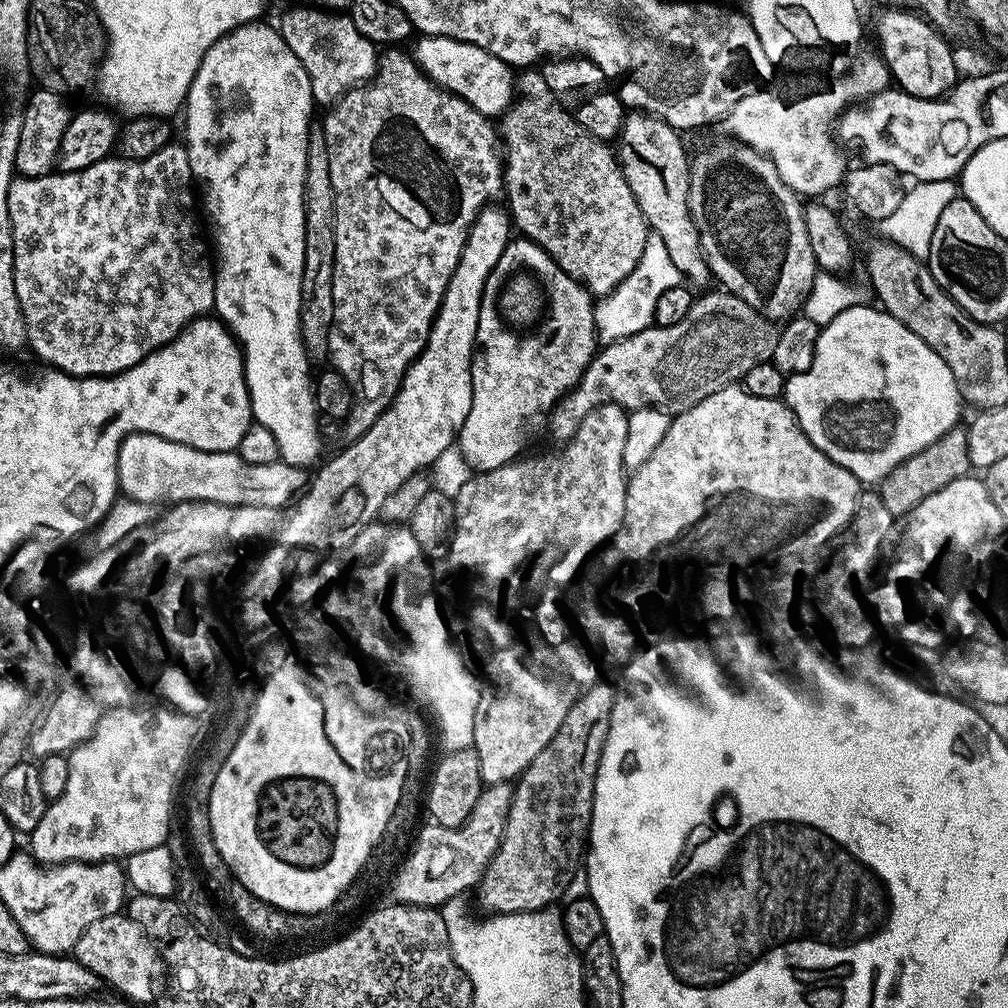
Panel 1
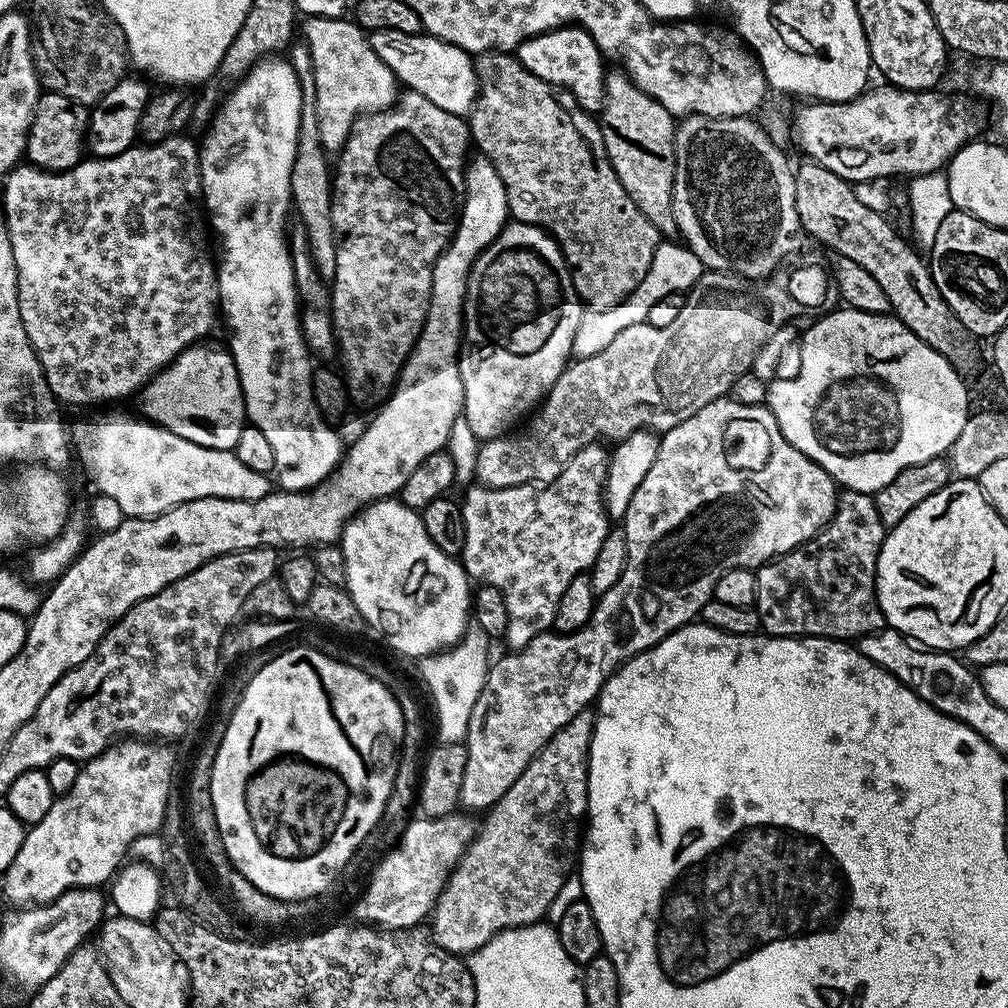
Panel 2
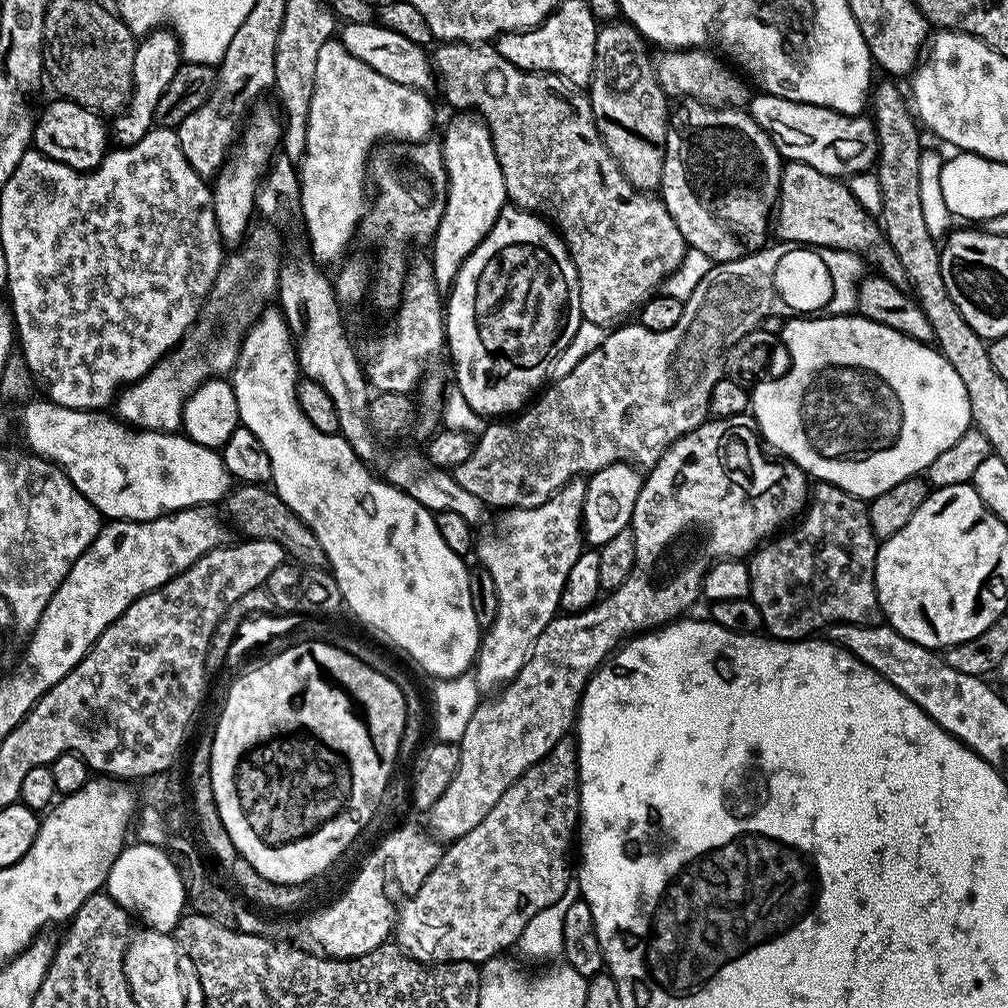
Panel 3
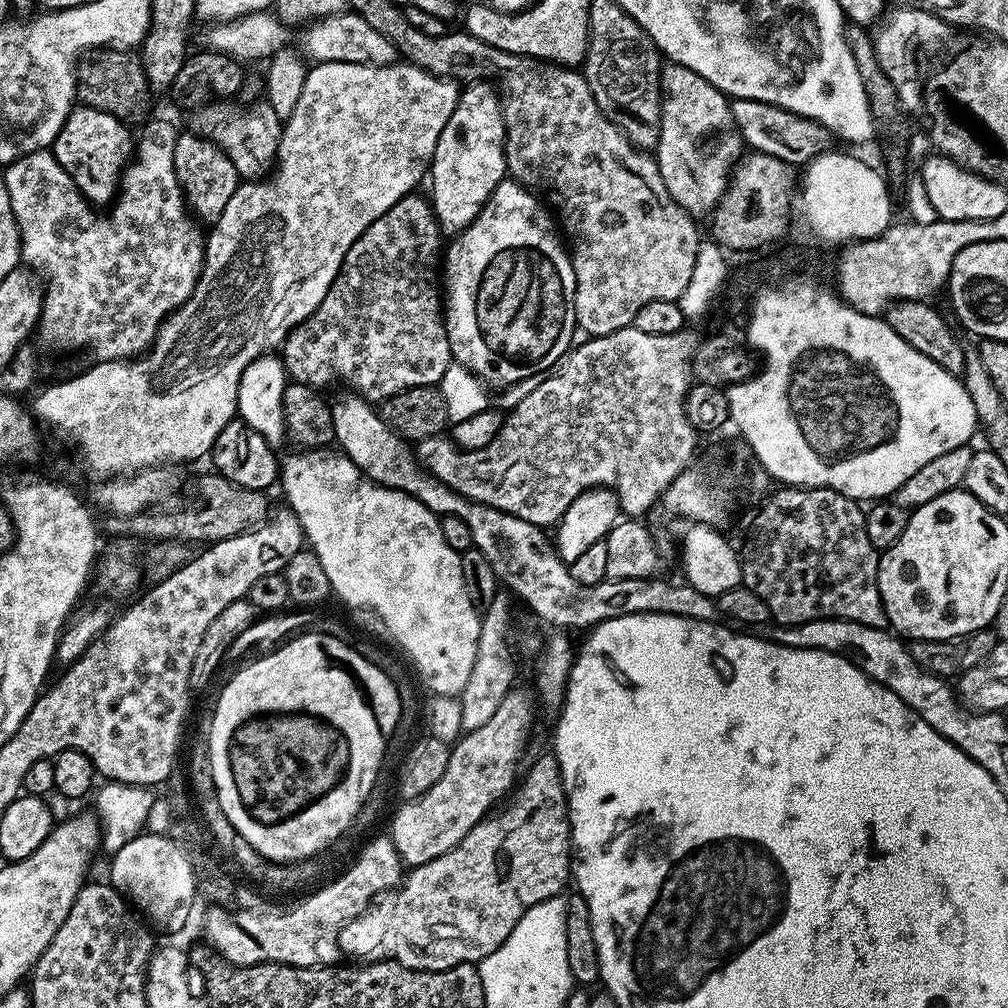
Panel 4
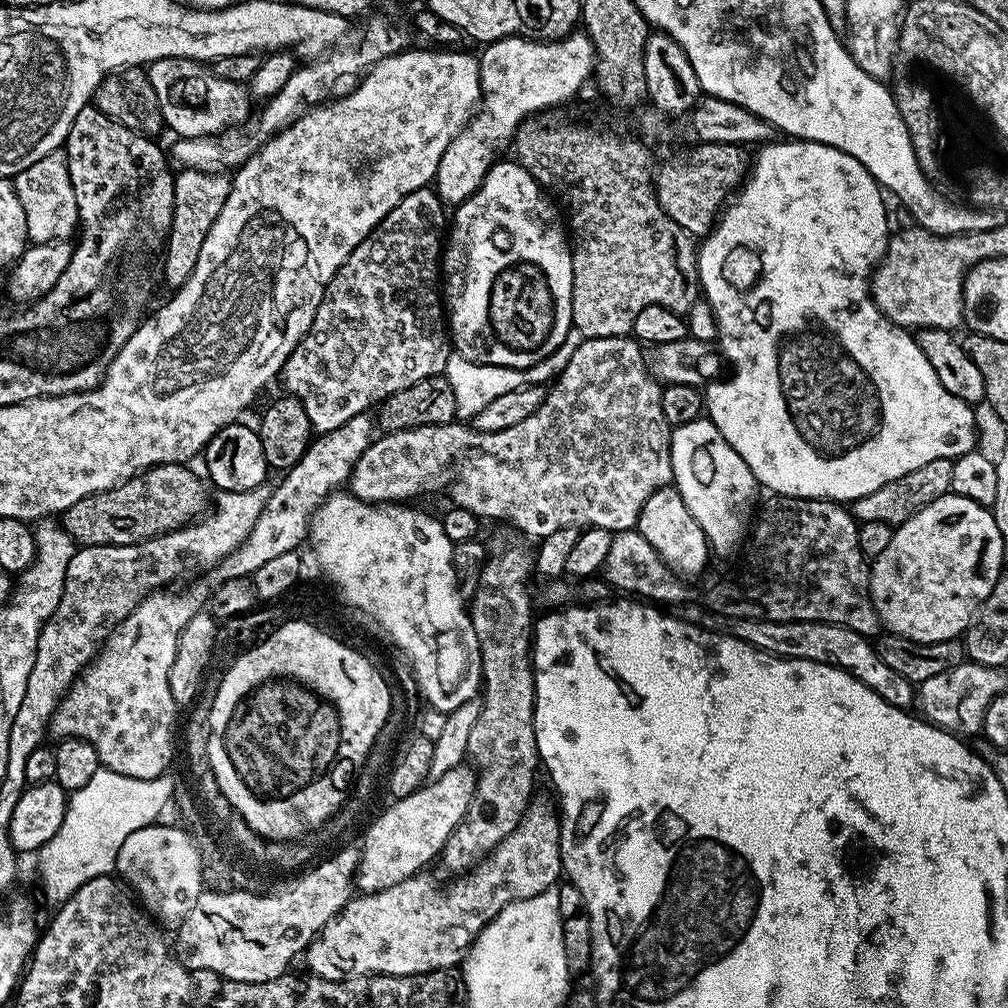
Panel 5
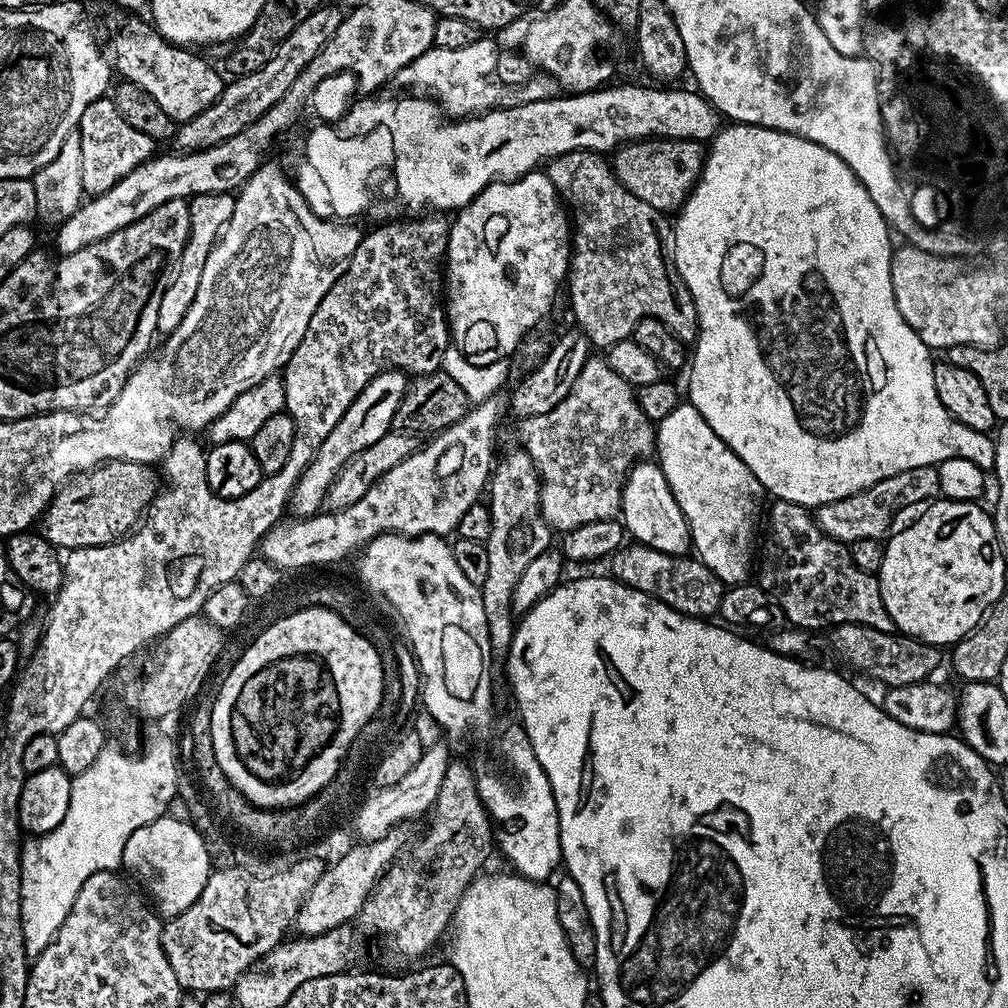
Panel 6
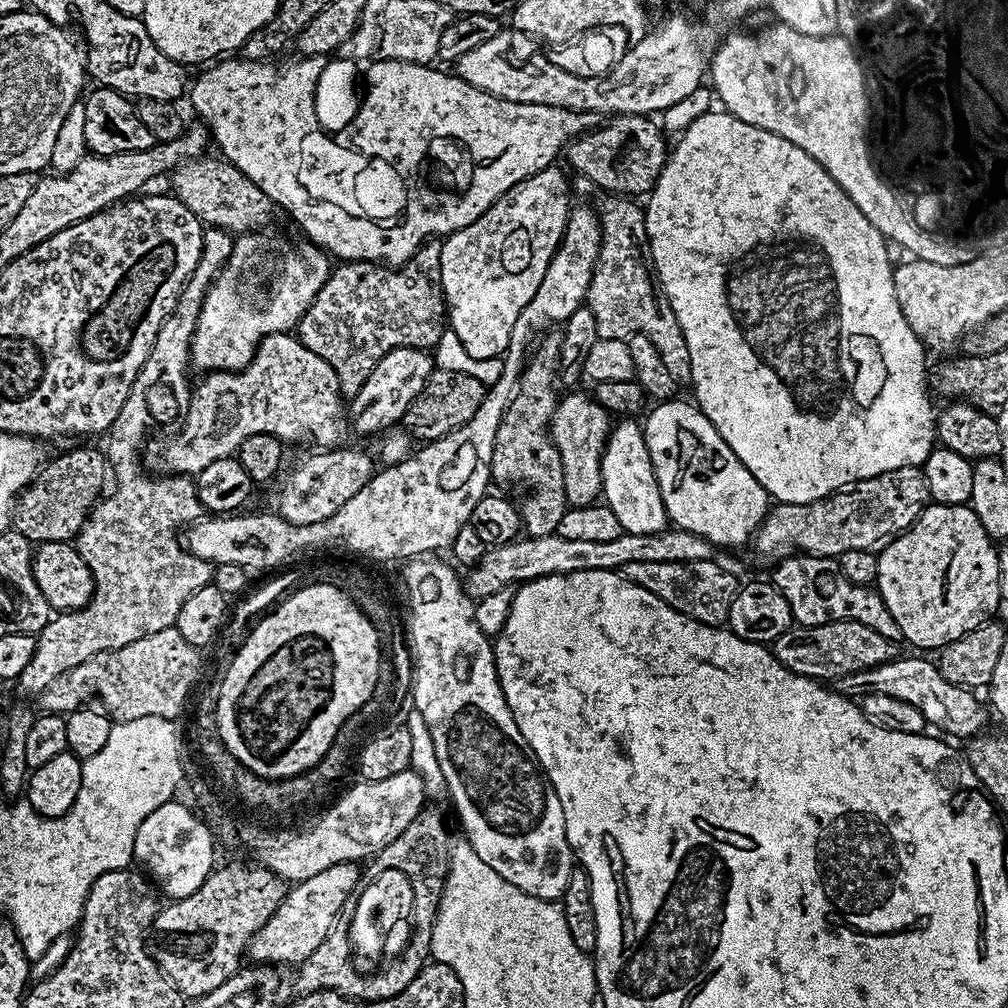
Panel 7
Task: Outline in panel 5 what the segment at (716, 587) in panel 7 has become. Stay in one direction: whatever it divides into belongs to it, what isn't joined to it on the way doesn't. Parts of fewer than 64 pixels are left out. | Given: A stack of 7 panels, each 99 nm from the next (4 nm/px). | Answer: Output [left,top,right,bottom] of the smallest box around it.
[602,530,688,606]

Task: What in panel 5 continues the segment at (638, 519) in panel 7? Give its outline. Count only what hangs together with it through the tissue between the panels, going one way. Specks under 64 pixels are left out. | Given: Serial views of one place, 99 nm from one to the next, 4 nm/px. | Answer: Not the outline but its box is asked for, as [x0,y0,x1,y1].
[638,486,708,578]

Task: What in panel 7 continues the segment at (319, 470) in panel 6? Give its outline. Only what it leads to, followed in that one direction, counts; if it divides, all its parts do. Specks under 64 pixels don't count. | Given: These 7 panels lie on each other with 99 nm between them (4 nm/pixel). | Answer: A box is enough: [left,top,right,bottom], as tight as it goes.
[350,348,434,432]

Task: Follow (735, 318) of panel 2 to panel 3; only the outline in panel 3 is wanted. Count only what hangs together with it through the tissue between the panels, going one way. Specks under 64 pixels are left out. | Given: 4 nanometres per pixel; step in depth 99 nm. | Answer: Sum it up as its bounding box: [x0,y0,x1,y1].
[454,242,808,510]

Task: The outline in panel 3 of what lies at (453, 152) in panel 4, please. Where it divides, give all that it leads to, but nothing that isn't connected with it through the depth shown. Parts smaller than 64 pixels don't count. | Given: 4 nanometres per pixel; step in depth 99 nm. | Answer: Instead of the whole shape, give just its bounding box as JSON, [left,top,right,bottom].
[430,110,508,290]

